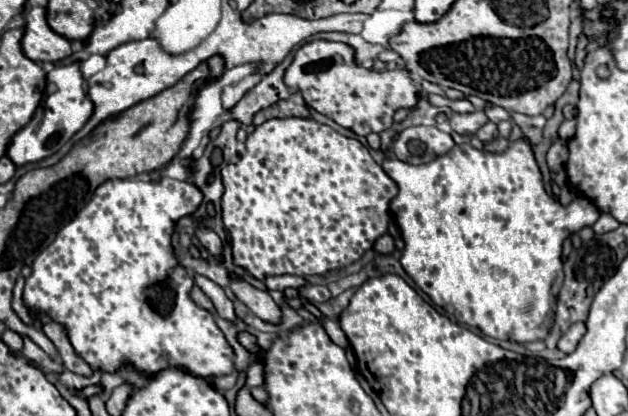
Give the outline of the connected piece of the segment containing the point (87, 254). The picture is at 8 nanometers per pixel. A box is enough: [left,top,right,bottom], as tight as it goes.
[23,177,235,377]

